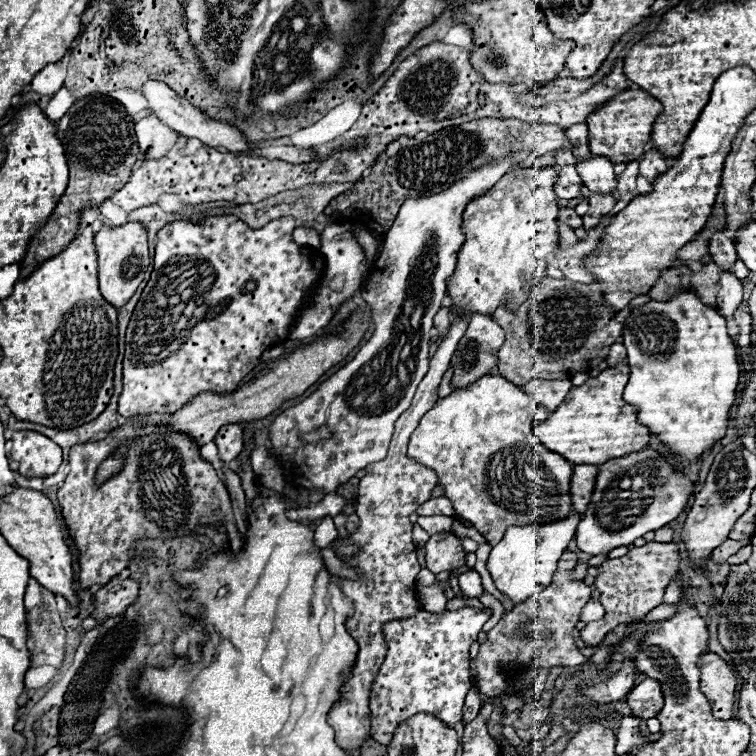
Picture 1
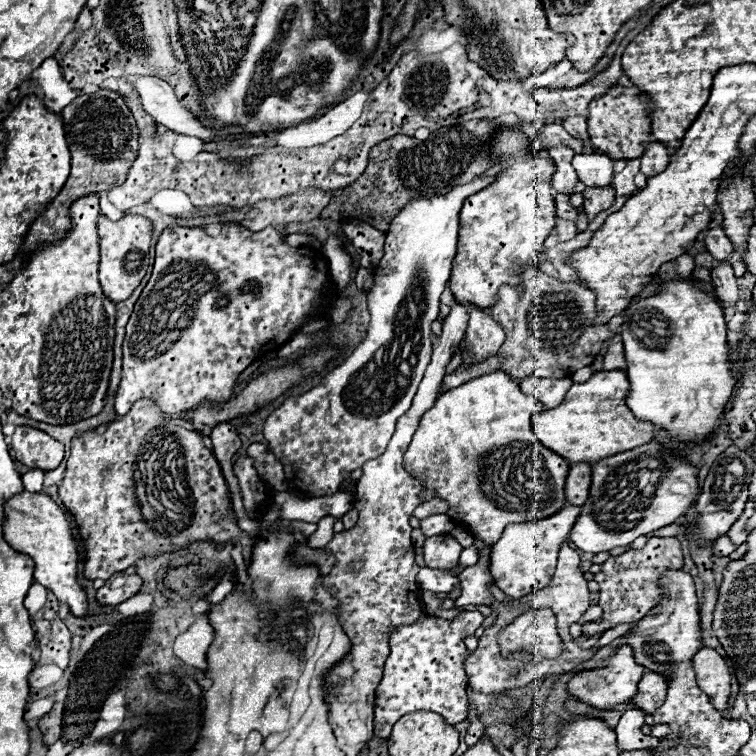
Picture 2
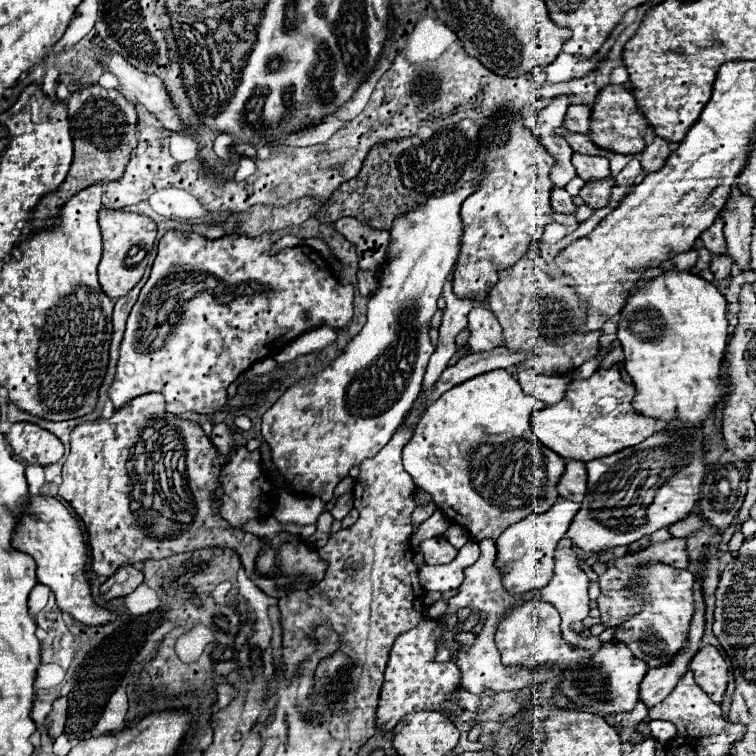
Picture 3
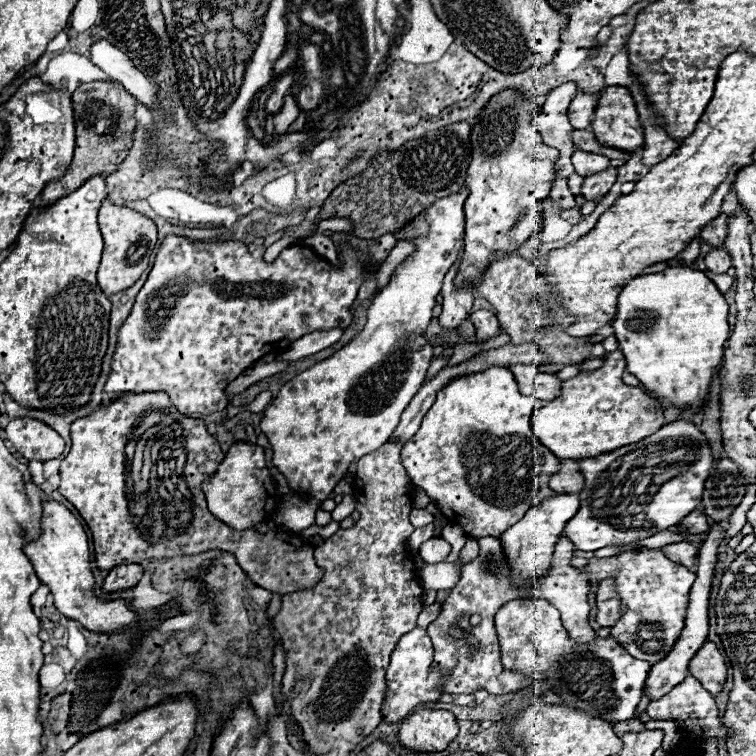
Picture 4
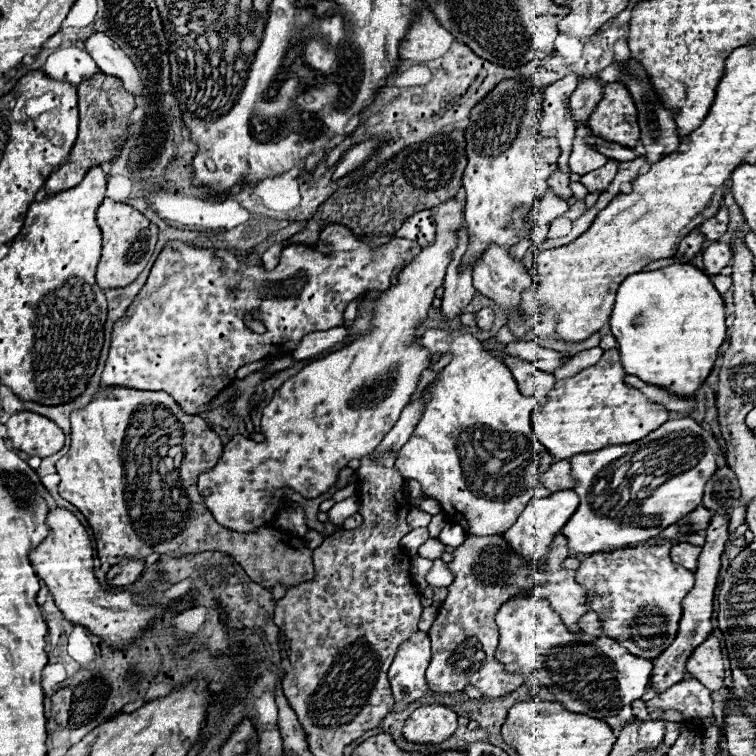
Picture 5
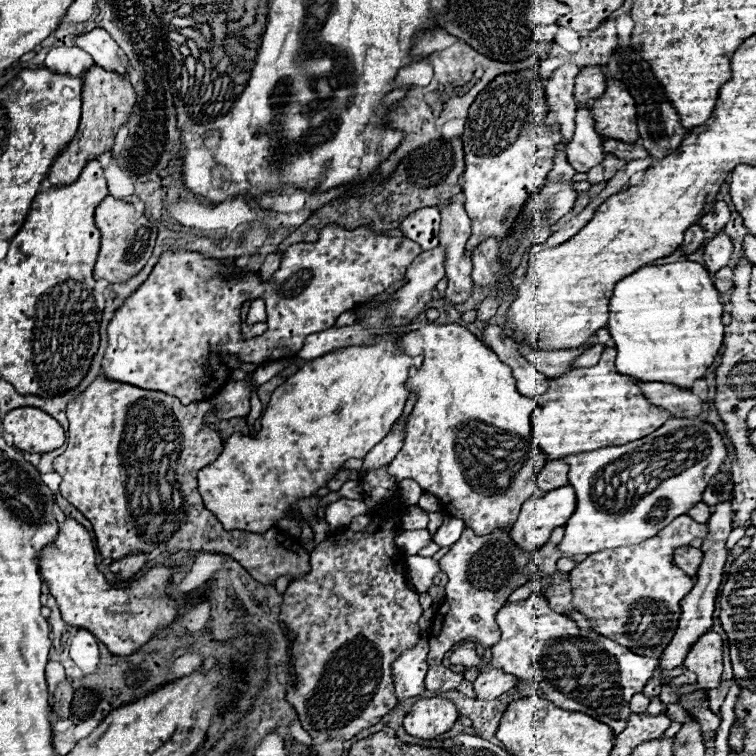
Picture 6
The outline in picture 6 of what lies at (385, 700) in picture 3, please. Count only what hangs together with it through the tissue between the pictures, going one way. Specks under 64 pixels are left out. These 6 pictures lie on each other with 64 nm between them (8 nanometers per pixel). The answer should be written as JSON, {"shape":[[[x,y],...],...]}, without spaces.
{"shape":[[[420,638],[418,644],[404,652],[400,660],[392,664],[392,678],[396,686],[396,696],[412,698],[424,692],[424,676],[426,676],[426,654],[428,654],[428,642],[426,638]]]}

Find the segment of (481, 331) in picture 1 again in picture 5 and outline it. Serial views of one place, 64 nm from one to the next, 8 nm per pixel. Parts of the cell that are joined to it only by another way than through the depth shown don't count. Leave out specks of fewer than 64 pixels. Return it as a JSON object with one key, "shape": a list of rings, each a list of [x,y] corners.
{"shape":[[[482,308],[476,312],[476,322],[478,322],[478,328],[482,330],[490,330],[492,322],[494,322],[494,310],[492,308]]]}

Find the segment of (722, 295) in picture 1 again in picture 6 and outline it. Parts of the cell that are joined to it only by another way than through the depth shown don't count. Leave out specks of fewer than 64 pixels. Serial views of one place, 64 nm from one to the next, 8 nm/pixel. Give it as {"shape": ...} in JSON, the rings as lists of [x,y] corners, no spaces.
{"shape":[[[726,232],[716,234],[706,246],[704,246],[704,260],[706,260],[706,270],[710,274],[716,274],[720,268],[728,264],[732,256],[732,240],[728,238]]]}

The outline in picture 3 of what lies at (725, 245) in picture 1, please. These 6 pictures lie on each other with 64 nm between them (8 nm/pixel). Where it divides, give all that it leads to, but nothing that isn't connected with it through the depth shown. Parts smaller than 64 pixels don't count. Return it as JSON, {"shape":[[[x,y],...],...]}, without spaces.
{"shape":[[[716,218],[714,224],[700,234],[702,244],[712,252],[712,254],[726,254],[726,240],[724,240],[724,220]]]}

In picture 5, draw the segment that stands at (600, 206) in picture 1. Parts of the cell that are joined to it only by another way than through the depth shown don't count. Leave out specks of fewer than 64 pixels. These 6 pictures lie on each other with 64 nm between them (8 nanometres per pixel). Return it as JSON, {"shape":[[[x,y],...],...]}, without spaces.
{"shape":[[[608,160],[602,168],[584,174],[580,182],[588,188],[588,192],[604,192],[604,188],[608,188],[608,184],[614,180],[616,170],[618,170],[618,162]]]}

